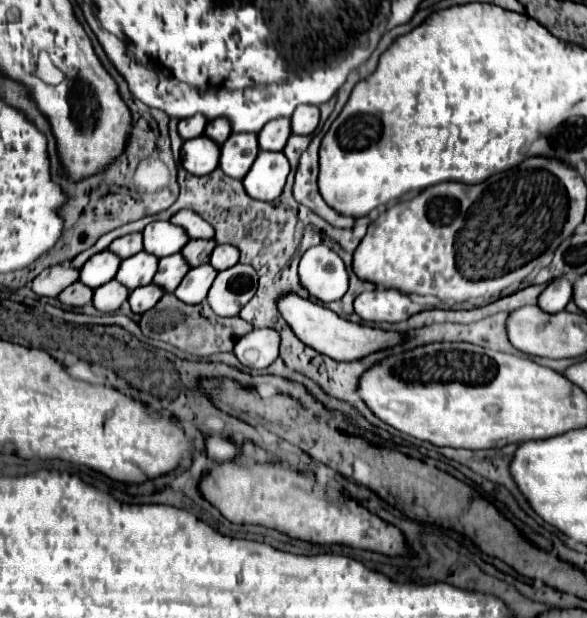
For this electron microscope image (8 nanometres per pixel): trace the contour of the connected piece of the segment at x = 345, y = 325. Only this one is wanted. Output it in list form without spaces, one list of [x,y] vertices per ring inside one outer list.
[[[286,295],[278,301],[278,309],[284,315],[284,319],[288,321],[290,329],[294,329],[296,337],[306,343],[308,347],[316,349],[322,355],[328,355],[334,361],[358,361],[364,359],[376,351],[382,349],[390,349],[396,347],[400,343],[406,341],[404,333],[396,333],[396,331],[382,331],[376,327],[368,327],[368,325],[358,325],[352,323],[344,317],[338,317],[334,311],[326,309],[320,303],[312,303],[308,299],[302,299],[298,295]]]

